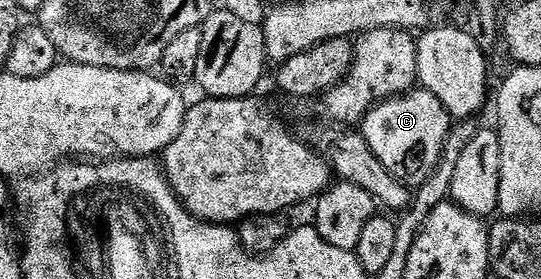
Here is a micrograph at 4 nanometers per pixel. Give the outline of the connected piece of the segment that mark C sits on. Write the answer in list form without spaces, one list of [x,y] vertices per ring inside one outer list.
[[[415,88],[401,97],[392,97],[384,101],[365,115],[362,132],[370,151],[378,155],[382,167],[390,171],[398,180],[409,187],[426,183],[432,172],[438,167],[446,135],[452,129],[453,118],[448,116],[446,107],[430,95],[430,91]]]

